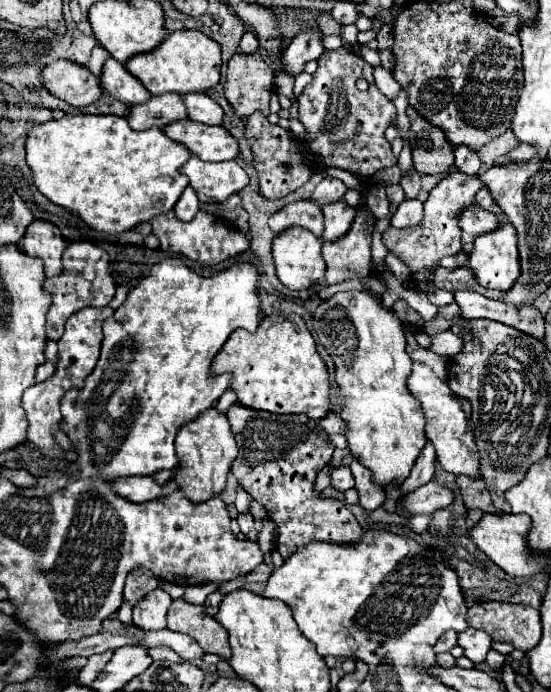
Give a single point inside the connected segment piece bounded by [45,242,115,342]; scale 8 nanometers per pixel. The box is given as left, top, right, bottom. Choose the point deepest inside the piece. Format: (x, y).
(86, 281)

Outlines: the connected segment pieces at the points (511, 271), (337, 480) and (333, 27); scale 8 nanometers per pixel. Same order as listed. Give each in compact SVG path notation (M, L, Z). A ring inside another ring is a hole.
M503 224L497 232L477 236L469 254L469 268L481 286L507 292L521 268L513 226Z
M331 466L331 488L345 492L349 488L353 488L353 474L349 466Z
M331 14L319 16L319 28L321 28L321 32L323 32L325 36L329 36L329 34L341 34L341 32L339 32L341 26L331 18Z

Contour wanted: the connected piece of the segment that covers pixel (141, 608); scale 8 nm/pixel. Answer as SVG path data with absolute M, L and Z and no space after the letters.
M155 588L149 596L145 596L135 608L133 608L133 622L135 626L143 630L163 630L167 628L165 614L169 610L171 596L163 592L161 588Z

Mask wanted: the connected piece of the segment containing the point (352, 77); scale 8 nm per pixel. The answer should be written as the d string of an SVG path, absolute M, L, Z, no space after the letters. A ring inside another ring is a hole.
M341 46L337 50L325 50L317 62L319 62L319 68L313 74L313 82L309 86L305 86L303 94L297 100L299 102L299 122L305 126L305 136L301 140L307 144L307 152L313 156L315 168L317 170L341 168L341 170L347 170L347 172L359 176L361 180L369 180L375 172L397 164L397 158L391 152L391 144L385 140L385 130L387 130L387 126L391 126L391 122L395 118L395 106L387 96L383 96L377 90L377 86L373 82L371 64L367 64L363 58L357 58L355 54L351 54L345 46ZM361 76L369 82L367 92L361 92L355 86L357 78L361 78ZM349 140L369 140L375 148L343 148L341 144L345 144Z

